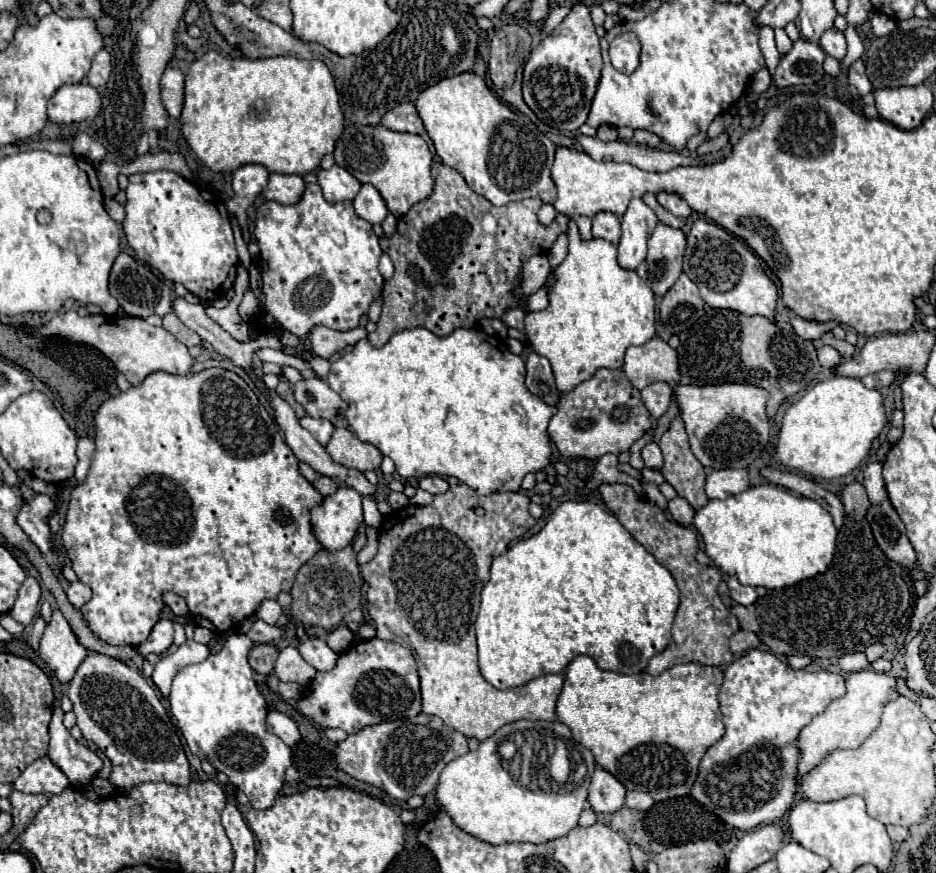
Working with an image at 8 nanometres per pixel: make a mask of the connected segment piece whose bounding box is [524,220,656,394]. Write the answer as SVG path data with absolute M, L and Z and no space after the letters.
M570 220L568 240L570 240L570 252L566 260L554 270L556 282L548 294L550 296L548 308L540 312L530 312L524 318L524 332L528 336L528 342L536 354L546 356L550 360L556 378L556 388L562 394L570 392L580 382L590 380L600 368L622 368L624 352L628 346L642 346L656 336L654 292L652 288L648 288L648 284L644 284L644 280L640 280L640 276L634 270L626 270L618 264L616 246L602 238L600 240L592 238L590 242L582 242L574 220Z

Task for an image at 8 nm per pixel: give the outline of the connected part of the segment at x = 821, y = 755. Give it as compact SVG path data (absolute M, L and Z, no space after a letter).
M860 670L846 676L846 694L838 700L832 700L830 706L812 718L808 726L804 726L796 738L796 748L800 750L798 758L798 782L816 768L830 752L858 748L880 724L882 708L896 700L896 678L888 674L878 674L874 670Z

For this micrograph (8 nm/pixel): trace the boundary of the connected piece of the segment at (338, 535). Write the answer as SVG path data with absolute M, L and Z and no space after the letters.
M340 486L312 510L312 528L316 540L328 548L344 548L356 536L362 524L362 496L348 486Z

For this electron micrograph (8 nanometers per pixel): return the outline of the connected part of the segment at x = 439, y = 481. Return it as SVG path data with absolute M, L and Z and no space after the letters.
M426 476L426 478L420 478L420 488L430 494L440 494L448 490L448 482L440 476Z

